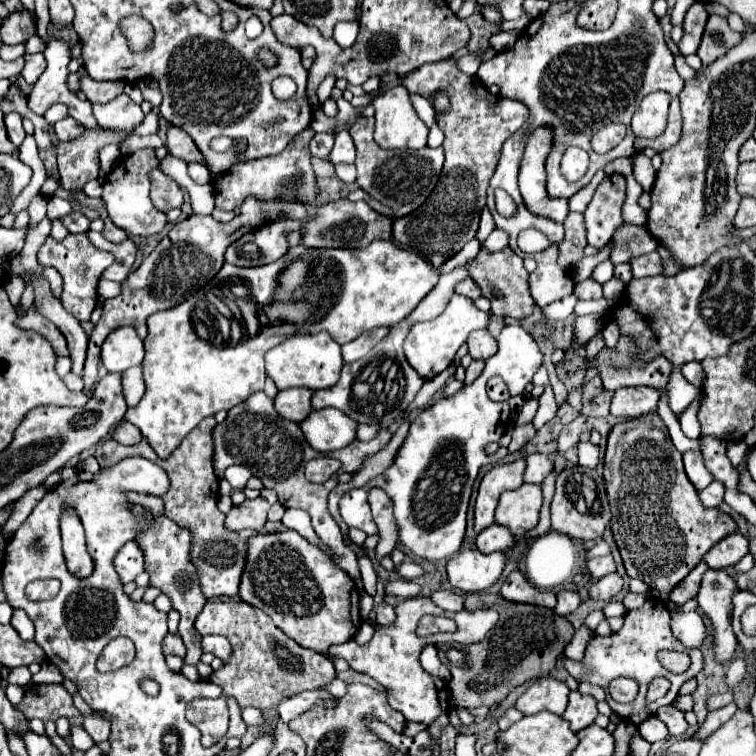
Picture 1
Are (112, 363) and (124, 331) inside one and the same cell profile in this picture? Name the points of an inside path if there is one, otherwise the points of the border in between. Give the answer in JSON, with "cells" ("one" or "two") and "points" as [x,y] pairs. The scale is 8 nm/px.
{"cells":"one","points":[[124,350]]}

